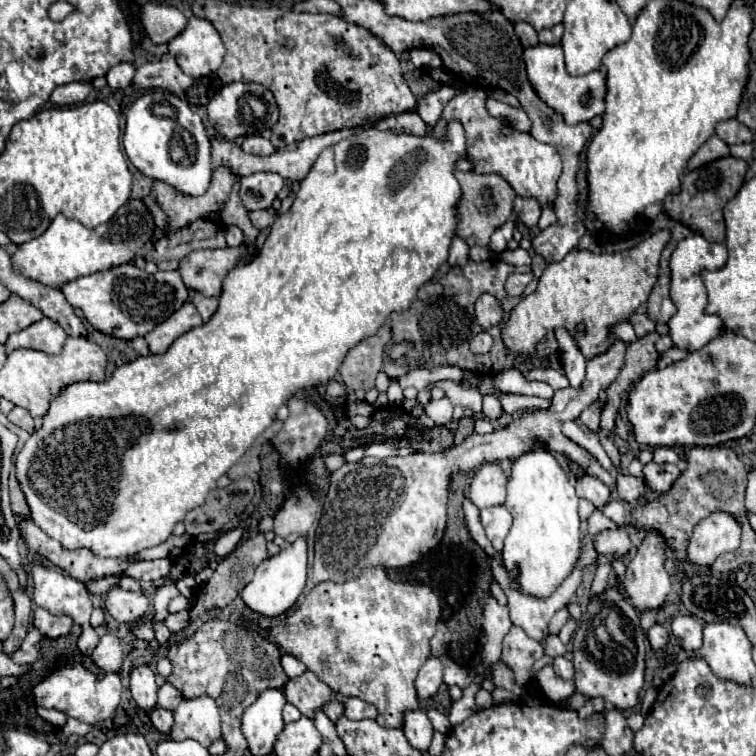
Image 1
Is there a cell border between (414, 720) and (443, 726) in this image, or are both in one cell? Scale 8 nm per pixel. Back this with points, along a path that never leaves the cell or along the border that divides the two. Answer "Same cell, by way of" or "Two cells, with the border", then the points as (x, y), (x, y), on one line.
Two cells, with the border (426, 712), (428, 714), (428, 717), (430, 718), (430, 721), (432, 722), (432, 725), (435, 727), (435, 731)

